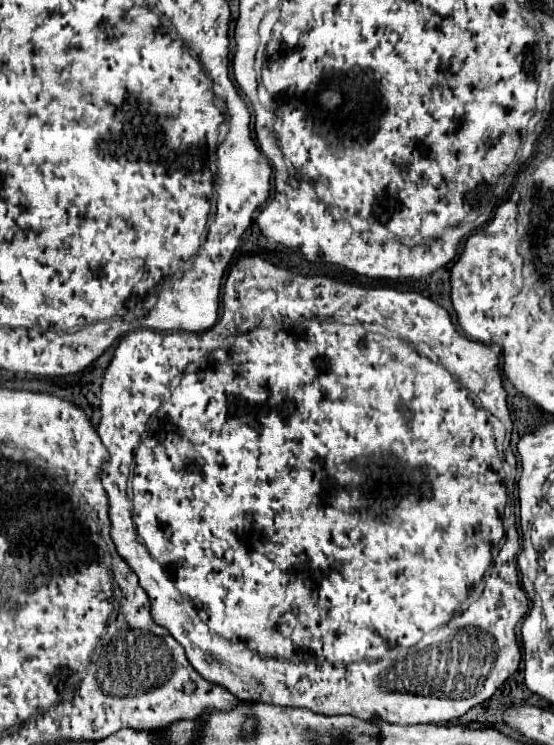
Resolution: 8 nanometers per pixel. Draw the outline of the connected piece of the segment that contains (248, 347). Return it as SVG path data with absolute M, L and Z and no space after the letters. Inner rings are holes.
M247 256L247 258L239 260L229 270L227 280L225 280L223 300L225 300L223 302L223 306L225 306L223 316L217 320L215 326L211 326L205 332L157 332L146 328L129 332L119 342L119 346L115 348L115 360L111 360L111 364L105 372L105 378L103 378L103 386L101 386L101 414L103 416L101 416L101 422L99 422L99 436L101 436L101 442L103 442L103 446L107 448L107 452L111 456L111 460L107 462L107 466L101 474L101 484L103 484L103 488L109 496L109 518L111 518L111 524L113 524L113 538L115 538L113 542L119 550L119 556L139 576L139 584L147 590L147 596L151 598L151 616L153 616L153 620L159 626L167 628L169 634L185 648L189 662L193 664L193 668L205 680L227 688L231 694L235 694L239 700L245 700L245 702L263 702L263 704L273 704L273 706L281 706L281 708L307 708L307 710L311 710L315 714L323 714L323 716L351 714L351 716L357 716L361 720L375 720L377 718L377 720L383 720L383 722L389 722L389 724L429 724L429 722L441 724L441 722L451 722L451 720L461 718L467 710L471 710L473 706L491 698L491 694L519 668L521 648L519 648L519 642L517 642L517 636L515 636L515 626L521 622L521 618L529 610L529 598L527 598L527 592L519 584L519 572L517 572L519 542L521 549L521 534L518 524L515 524L515 512L513 512L513 508L515 508L513 488L515 488L517 458L515 458L510 446L513 421L509 416L505 390L503 390L503 384L501 384L501 366L499 366L499 350L497 350L499 346L497 344L487 346L487 344L473 342L473 340L467 340L465 336L457 334L449 312L445 308L441 308L439 304L431 302L429 298L417 294L417 292L399 292L399 290L385 286L367 288L366 286L347 284L347 282L341 282L341 280L333 280L333 278L327 278L327 276L297 276L297 274L291 274L289 270L273 266L271 262L263 260L261 256ZM265 312L269 312L273 316L273 320L265 322L263 320ZM281 314L283 316L289 314L289 318L294 321L293 330L281 330L281 324L273 326L273 322L285 322L285 318L279 318ZM312 319L313 326L301 326L300 321ZM501 458L505 458L505 482L501 482L501 470L503 470L503 460ZM133 462L135 462L133 484L131 484L133 498L129 500L129 496L127 496L127 476L129 476L129 470L131 470Z

